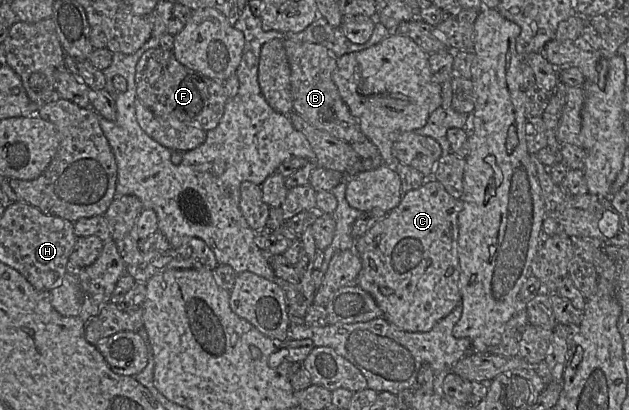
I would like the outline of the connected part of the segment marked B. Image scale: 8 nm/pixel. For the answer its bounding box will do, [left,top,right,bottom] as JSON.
[283,38,368,143]

